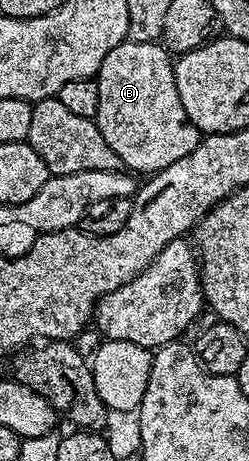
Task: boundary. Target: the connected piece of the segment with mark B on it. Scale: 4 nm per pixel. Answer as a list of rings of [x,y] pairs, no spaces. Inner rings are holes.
[[[127,40],[116,44],[98,69],[100,108],[96,121],[100,136],[120,156],[123,167],[135,175],[158,174],[188,156],[200,141],[200,131],[188,120],[180,92],[176,92],[174,63],[171,51],[158,42]]]

